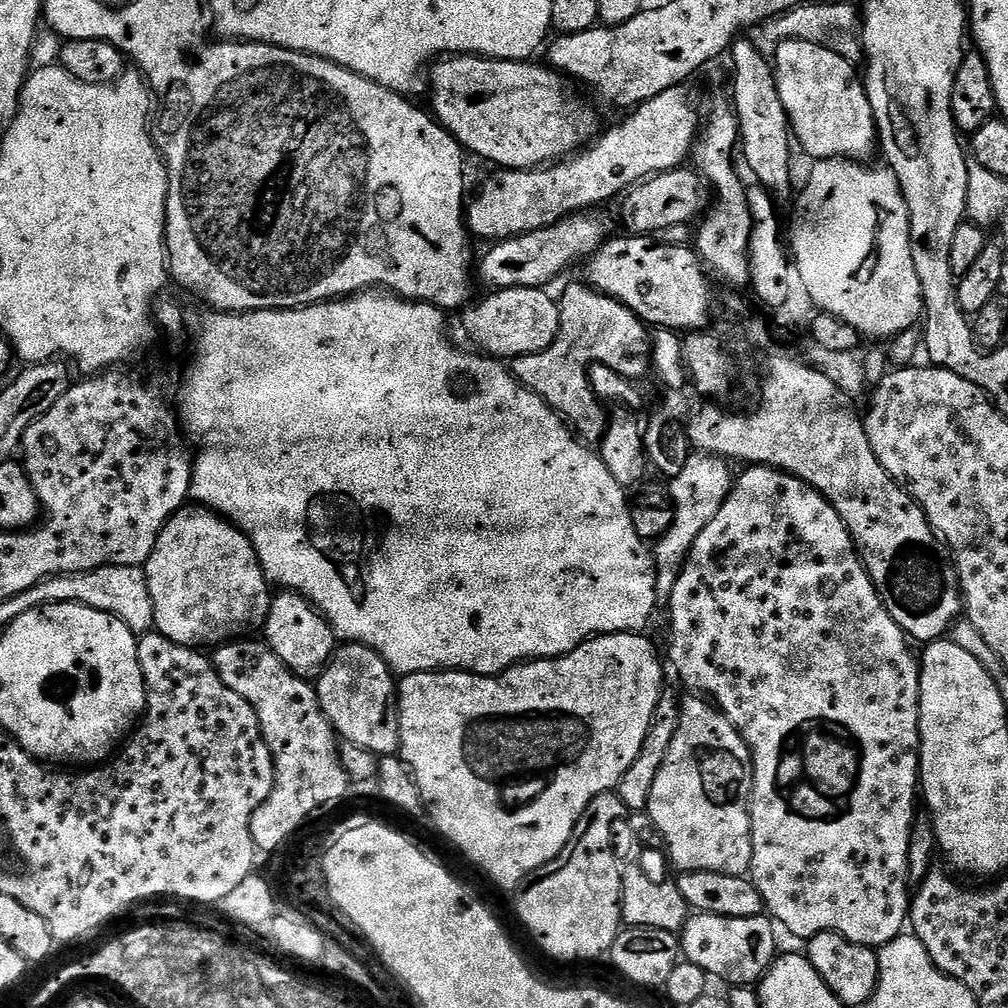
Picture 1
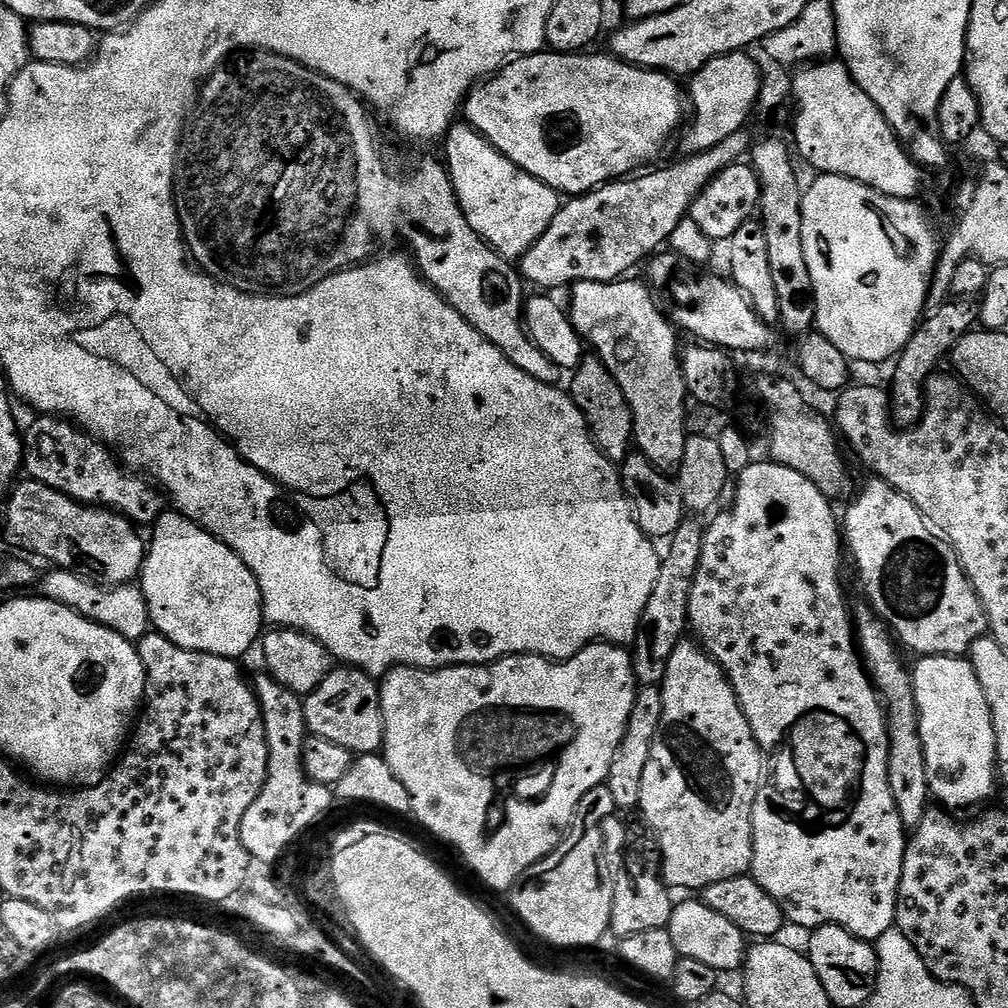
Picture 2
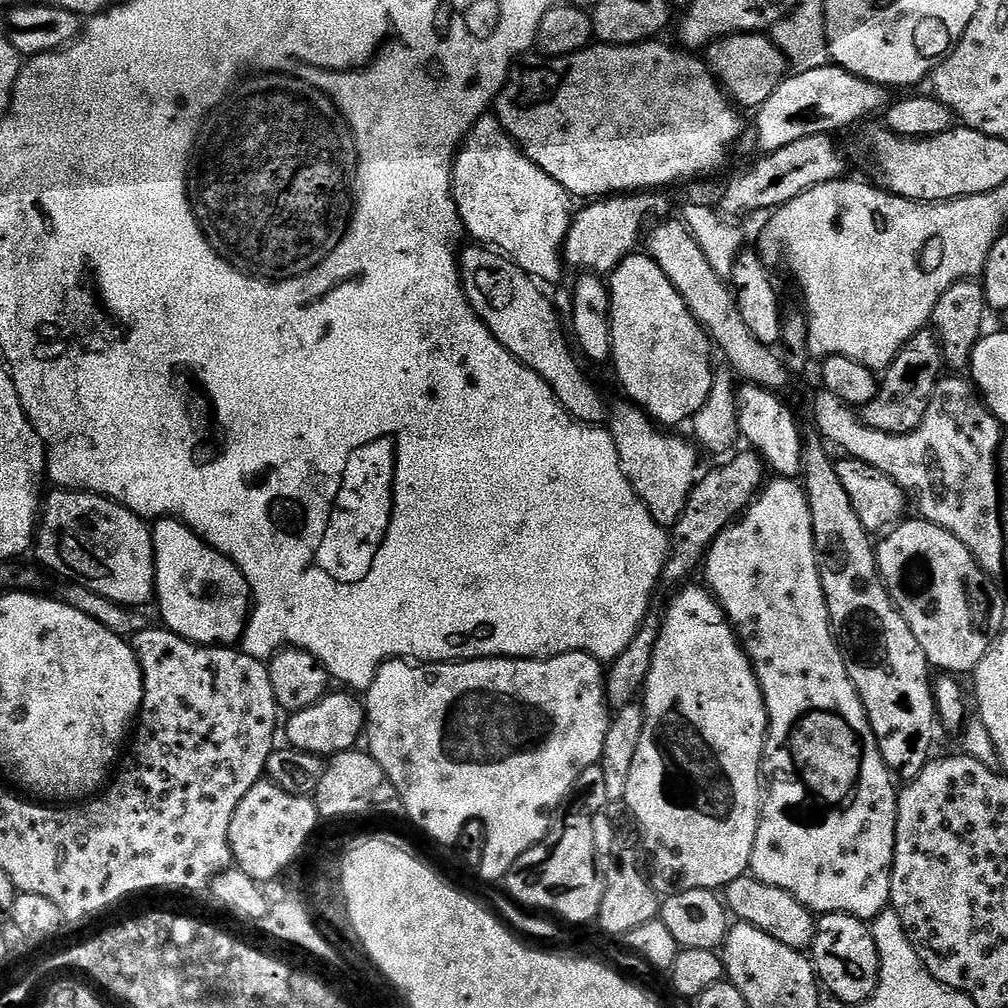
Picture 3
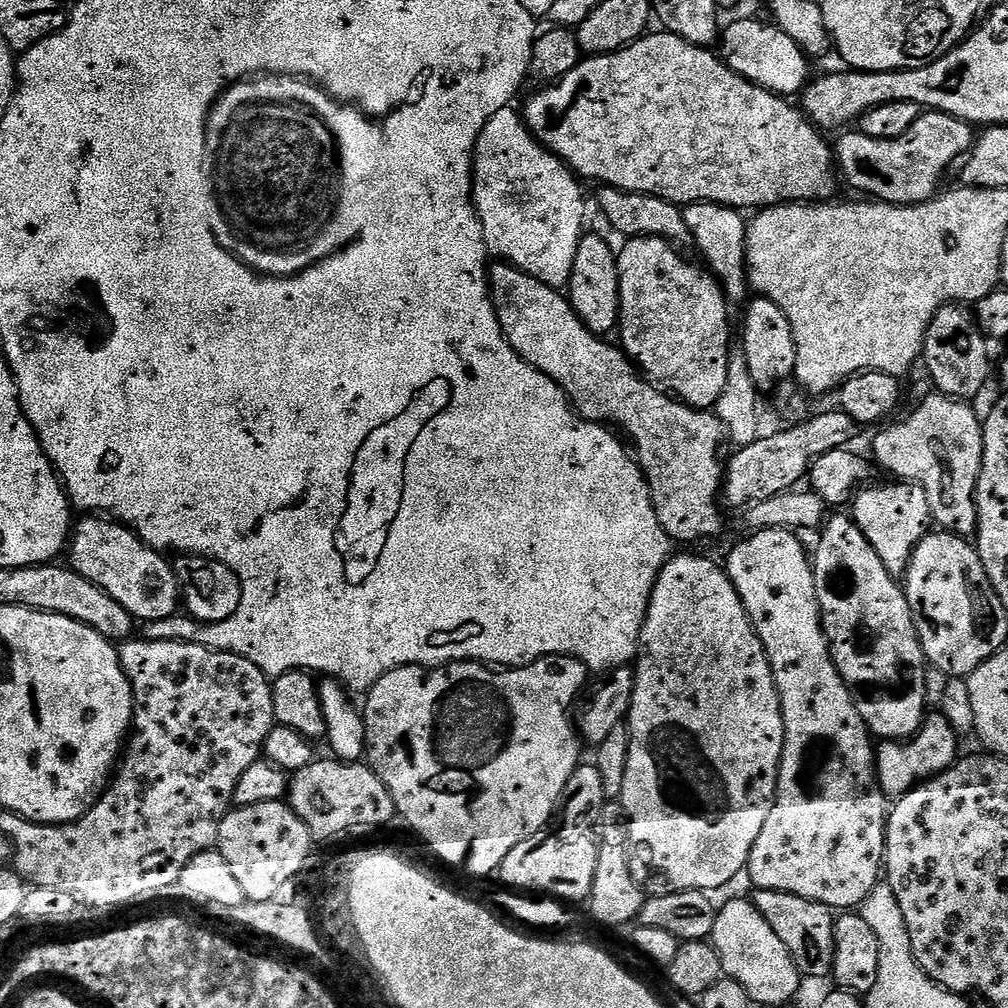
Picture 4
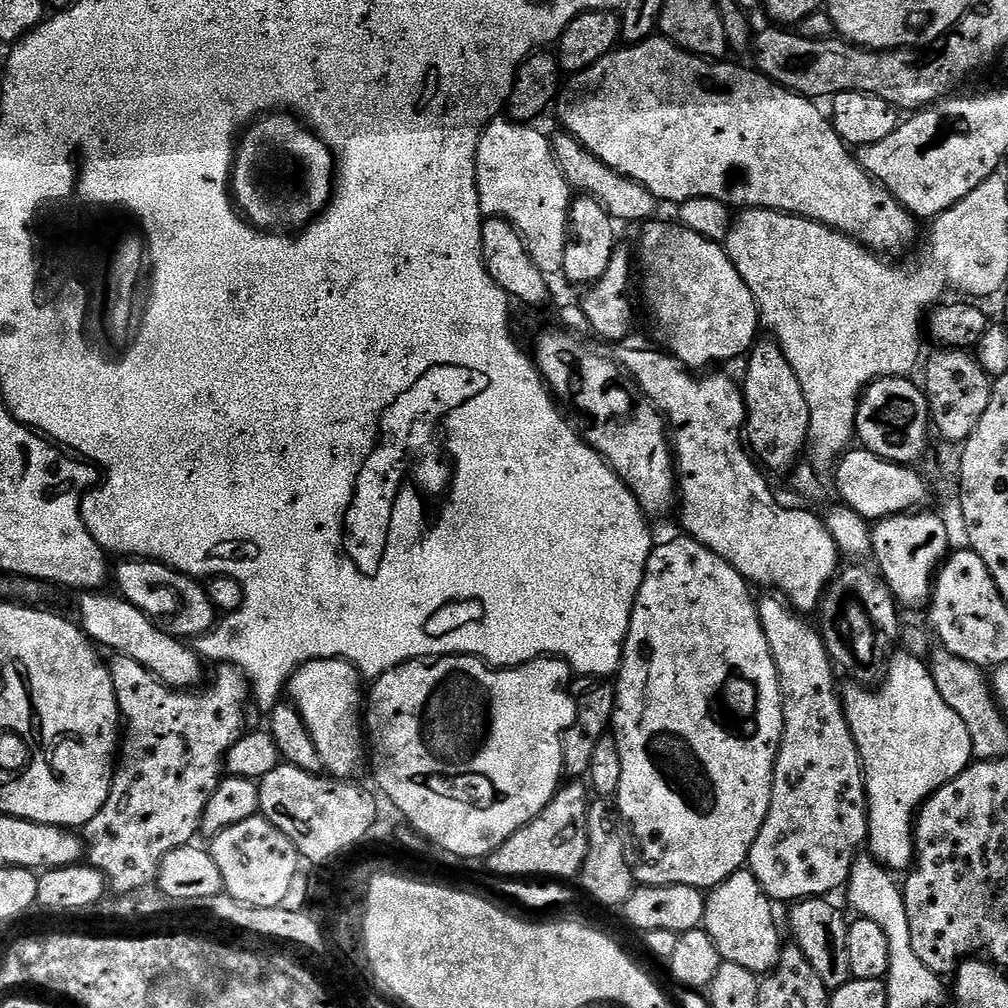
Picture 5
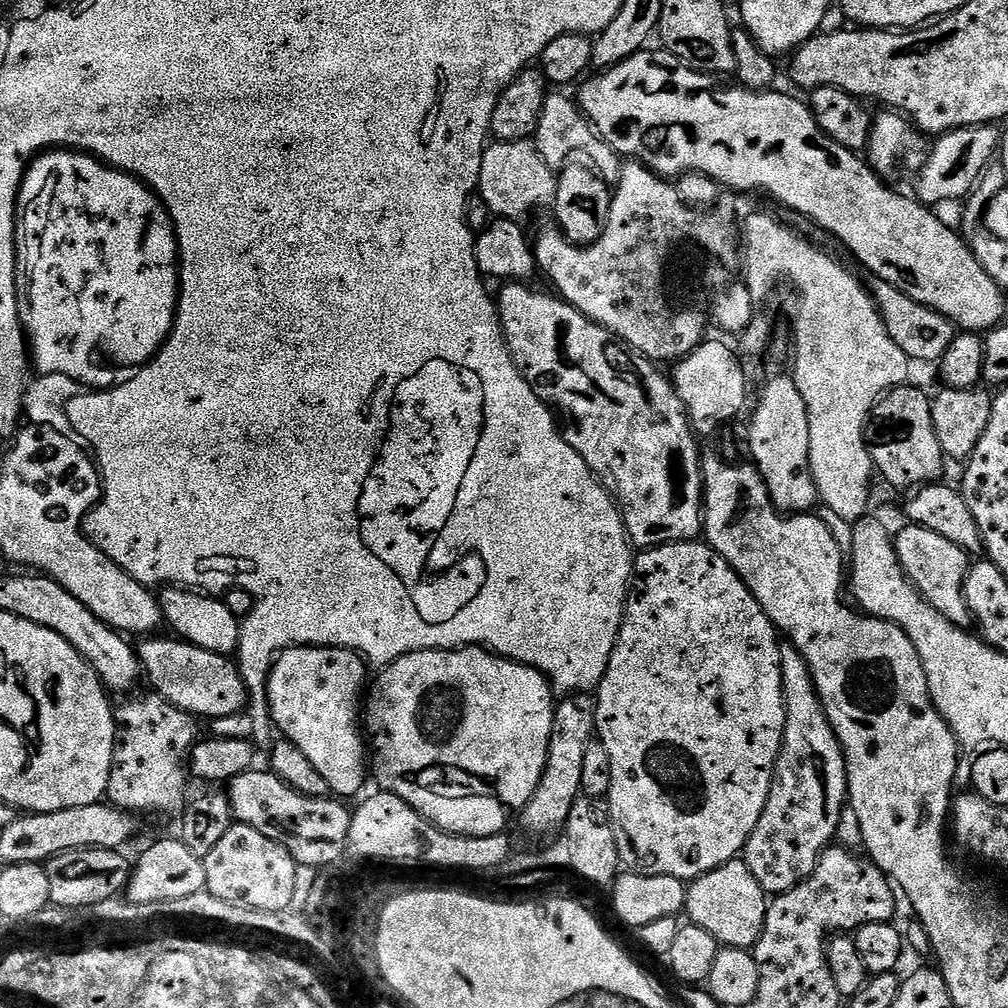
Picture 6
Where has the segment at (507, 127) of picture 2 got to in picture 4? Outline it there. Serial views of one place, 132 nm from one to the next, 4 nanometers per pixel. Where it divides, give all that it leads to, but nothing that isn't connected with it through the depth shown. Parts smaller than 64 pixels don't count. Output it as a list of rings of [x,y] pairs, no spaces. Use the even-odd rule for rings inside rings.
[[[656,30],[645,34],[632,44],[627,44],[622,50],[608,52],[604,56],[588,56],[581,59],[565,76],[549,83],[541,92],[536,92],[528,100],[528,105],[522,108],[525,124],[532,135],[553,152],[559,160],[564,161],[577,177],[588,180],[601,180],[601,185],[610,188],[620,188],[623,192],[641,192],[647,196],[657,196],[669,200],[671,204],[685,205],[698,202],[714,202],[722,206],[730,206],[741,210],[763,210],[775,208],[777,204],[791,204],[793,202],[828,202],[836,192],[838,176],[834,171],[834,152],[823,140],[815,124],[804,115],[799,107],[791,108],[785,97],[777,96],[775,92],[768,92],[757,84],[751,84],[742,78],[715,51],[708,48],[698,48],[694,44],[687,44],[673,32]]]

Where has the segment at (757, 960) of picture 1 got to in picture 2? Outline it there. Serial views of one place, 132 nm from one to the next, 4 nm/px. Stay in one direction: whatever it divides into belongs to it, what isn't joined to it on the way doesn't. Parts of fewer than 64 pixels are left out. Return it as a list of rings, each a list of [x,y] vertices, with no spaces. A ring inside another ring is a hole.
[[[703,899],[684,900],[675,905],[668,923],[668,933],[674,942],[674,950],[678,950],[681,958],[695,958],[697,962],[710,966],[718,974],[743,969],[746,955],[746,937],[730,918],[710,910]]]

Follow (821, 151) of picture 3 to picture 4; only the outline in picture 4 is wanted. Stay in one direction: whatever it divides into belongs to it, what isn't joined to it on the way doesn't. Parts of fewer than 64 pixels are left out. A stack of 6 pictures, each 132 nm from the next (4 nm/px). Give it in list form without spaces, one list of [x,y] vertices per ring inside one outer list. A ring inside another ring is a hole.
[[[931,110],[921,114],[906,134],[893,140],[870,138],[858,130],[848,131],[840,134],[845,136],[838,137],[836,144],[834,140],[834,164],[843,183],[845,180],[850,187],[865,192],[868,195],[865,197],[886,204],[925,204],[933,199],[948,167],[956,159],[959,161],[974,143],[973,125]]]

